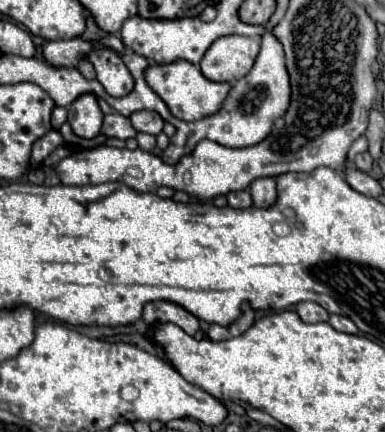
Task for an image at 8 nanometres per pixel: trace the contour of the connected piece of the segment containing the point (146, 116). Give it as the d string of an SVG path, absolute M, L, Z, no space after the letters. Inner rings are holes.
M135 111L129 115L133 127L141 133L151 133L151 135L159 135L163 131L163 119L159 113L155 111Z

